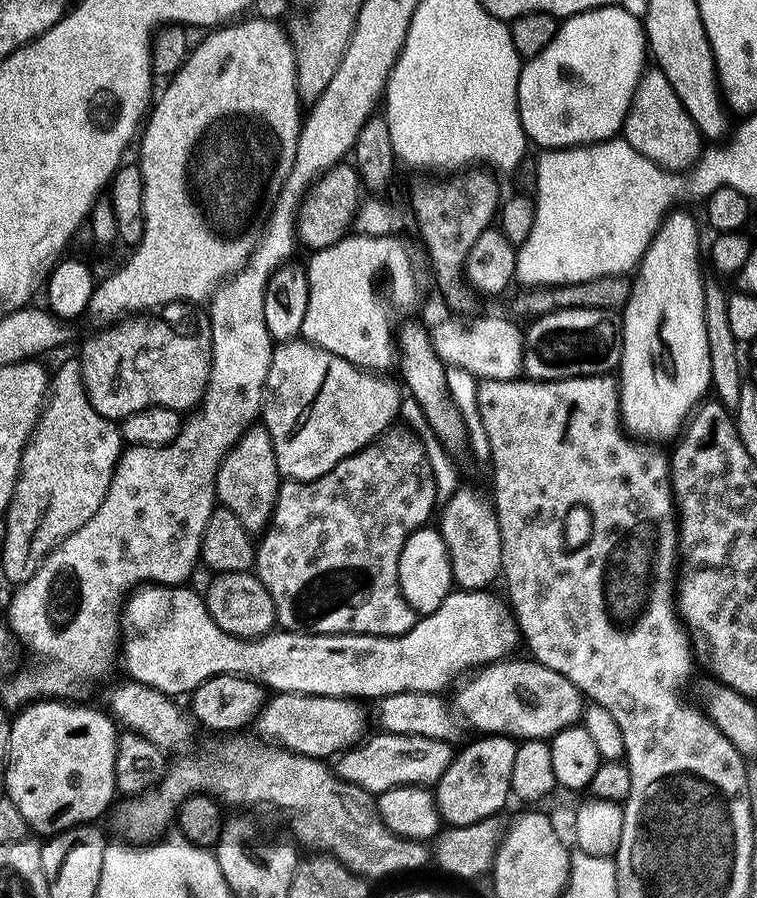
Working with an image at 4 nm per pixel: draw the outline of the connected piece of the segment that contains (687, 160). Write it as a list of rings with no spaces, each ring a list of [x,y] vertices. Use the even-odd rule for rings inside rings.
[[[655,66],[649,67],[638,82],[624,119],[622,138],[634,146],[638,154],[650,158],[650,162],[659,168],[681,174],[687,173],[687,168],[699,158],[700,147],[706,144],[704,137],[697,133],[690,114],[686,114],[686,106],[678,102],[674,86],[666,82],[666,74],[662,74],[662,70]]]

